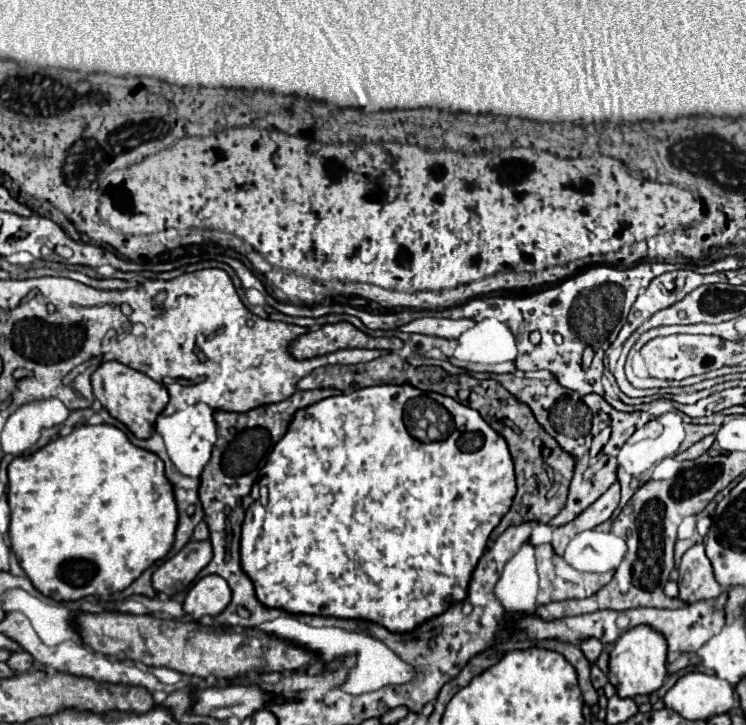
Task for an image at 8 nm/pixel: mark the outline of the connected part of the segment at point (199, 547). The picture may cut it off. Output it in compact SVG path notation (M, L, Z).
M190 540L176 556L166 560L154 574L152 574L152 586L156 592L174 596L178 592L188 590L188 586L194 582L196 574L212 560L212 548L210 542L194 542Z

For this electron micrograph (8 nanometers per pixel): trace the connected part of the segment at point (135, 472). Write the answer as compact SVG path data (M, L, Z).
M110 424L80 426L74 432L70 432L68 436L60 436L60 438L52 440L50 444L46 444L44 448L40 448L34 454L14 458L12 464L8 466L8 504L12 510L10 532L8 532L10 548L16 554L20 566L24 568L24 572L30 578L30 582L34 584L34 588L56 602L80 600L86 596L102 596L102 594L120 592L120 590L128 588L146 568L150 568L154 562L162 560L168 554L168 550L174 542L174 532L176 532L176 524L178 524L174 492L172 492L170 482L164 476L164 462L156 454L136 448L122 430L118 430L116 426L110 426Z

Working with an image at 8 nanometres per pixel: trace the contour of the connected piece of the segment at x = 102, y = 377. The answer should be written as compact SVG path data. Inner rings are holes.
M104 362L92 374L92 388L96 400L110 412L112 418L120 420L136 438L150 438L156 428L156 418L168 406L168 390L164 384L154 382L146 374L132 370L120 362Z

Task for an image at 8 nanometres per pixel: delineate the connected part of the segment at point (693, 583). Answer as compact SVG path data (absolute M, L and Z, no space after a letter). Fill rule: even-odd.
M694 544L680 562L680 596L686 602L698 602L698 600L712 600L722 594L722 586L716 582L712 564L706 558L704 544Z

